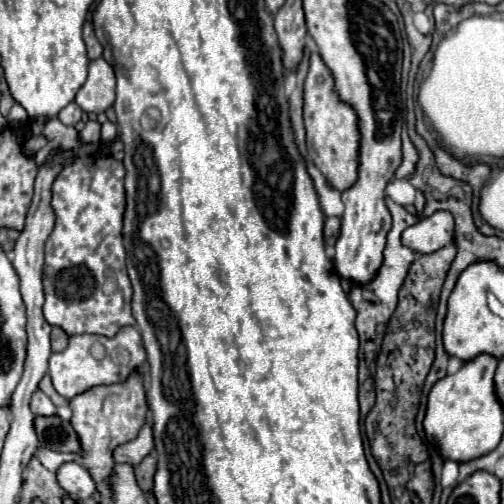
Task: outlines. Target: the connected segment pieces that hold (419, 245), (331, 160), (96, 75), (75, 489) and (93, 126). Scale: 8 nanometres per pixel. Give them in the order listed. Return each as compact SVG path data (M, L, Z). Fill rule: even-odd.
M436 211L430 217L422 217L416 225L408 227L402 233L402 243L418 253L434 253L438 249L442 249L444 245L448 245L454 239L454 217L450 211Z
M318 53L310 55L310 71L304 83L304 125L306 125L306 143L308 155L314 165L324 173L328 183L338 189L346 191L358 179L358 157L360 157L360 127L356 119L356 111L352 111L350 103L344 103L334 89L332 73L324 67L324 61ZM318 75L326 81L318 83Z
M98 57L90 63L88 79L76 93L76 103L84 113L104 113L116 99L116 75L112 65Z
M62 463L58 473L58 483L60 487L72 495L72 497L78 497L80 501L86 501L90 499L90 495L96 491L96 485L88 473L86 467L82 467L80 463Z
M88 121L86 123L86 127L80 131L80 137L82 137L82 141L86 141L86 143L96 143L96 141L100 141L100 123L98 121Z

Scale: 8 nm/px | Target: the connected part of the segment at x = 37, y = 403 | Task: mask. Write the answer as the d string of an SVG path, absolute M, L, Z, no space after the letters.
M40 389L32 395L30 407L32 407L32 413L34 413L34 415L40 415L40 417L52 417L52 415L56 415L54 403L52 403Z

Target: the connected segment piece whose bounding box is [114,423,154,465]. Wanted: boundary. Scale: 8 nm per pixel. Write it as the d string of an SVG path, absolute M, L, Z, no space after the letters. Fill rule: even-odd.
M146 423L138 437L134 441L128 441L120 447L116 447L114 451L114 459L116 463L130 463L130 465L138 465L146 455L150 455L150 451L154 449L154 435L152 435L152 425Z

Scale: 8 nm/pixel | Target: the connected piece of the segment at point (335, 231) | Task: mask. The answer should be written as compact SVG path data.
M328 217L326 223L324 223L324 241L326 241L328 249L334 247L338 235L340 235L340 219L338 217Z

